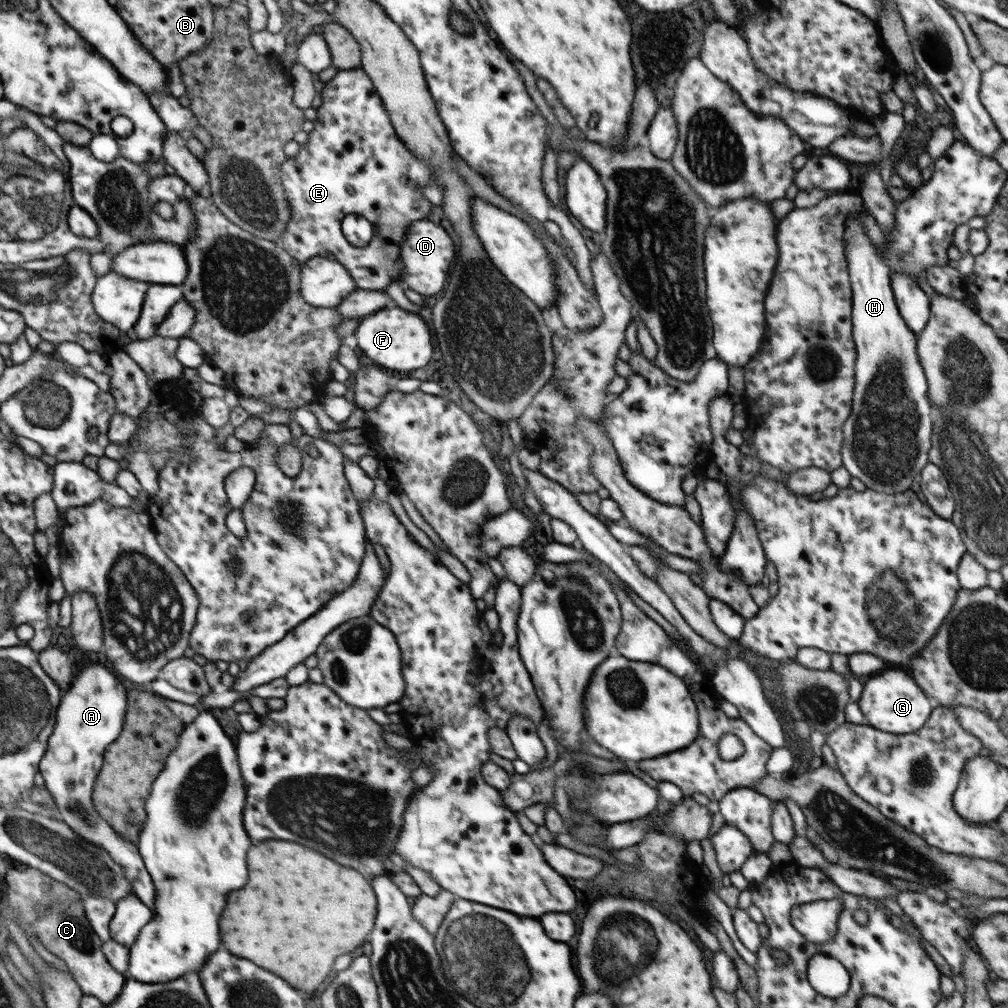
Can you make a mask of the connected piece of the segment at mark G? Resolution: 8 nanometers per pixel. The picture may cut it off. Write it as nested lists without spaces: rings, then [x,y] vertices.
[[[888,668],[888,672],[870,678],[864,684],[857,704],[867,720],[867,725],[894,735],[918,733],[930,718],[935,705],[915,682],[909,670],[904,668]]]

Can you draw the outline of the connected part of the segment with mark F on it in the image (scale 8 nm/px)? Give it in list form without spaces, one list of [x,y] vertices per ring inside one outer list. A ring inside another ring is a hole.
[[[391,305],[372,315],[361,317],[355,331],[357,346],[364,356],[382,369],[418,370],[424,368],[432,358],[432,334],[426,322],[414,314],[408,314],[398,306]]]

